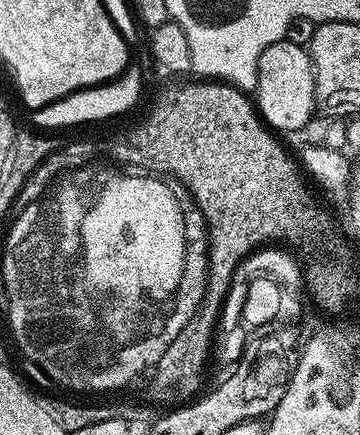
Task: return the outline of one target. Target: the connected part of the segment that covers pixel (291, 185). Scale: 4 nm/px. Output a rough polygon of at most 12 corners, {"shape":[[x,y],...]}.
{"shape":[[196,81],[136,143],[208,222],[200,316],[147,384],[201,394],[235,270],[344,239],[253,100]]}

